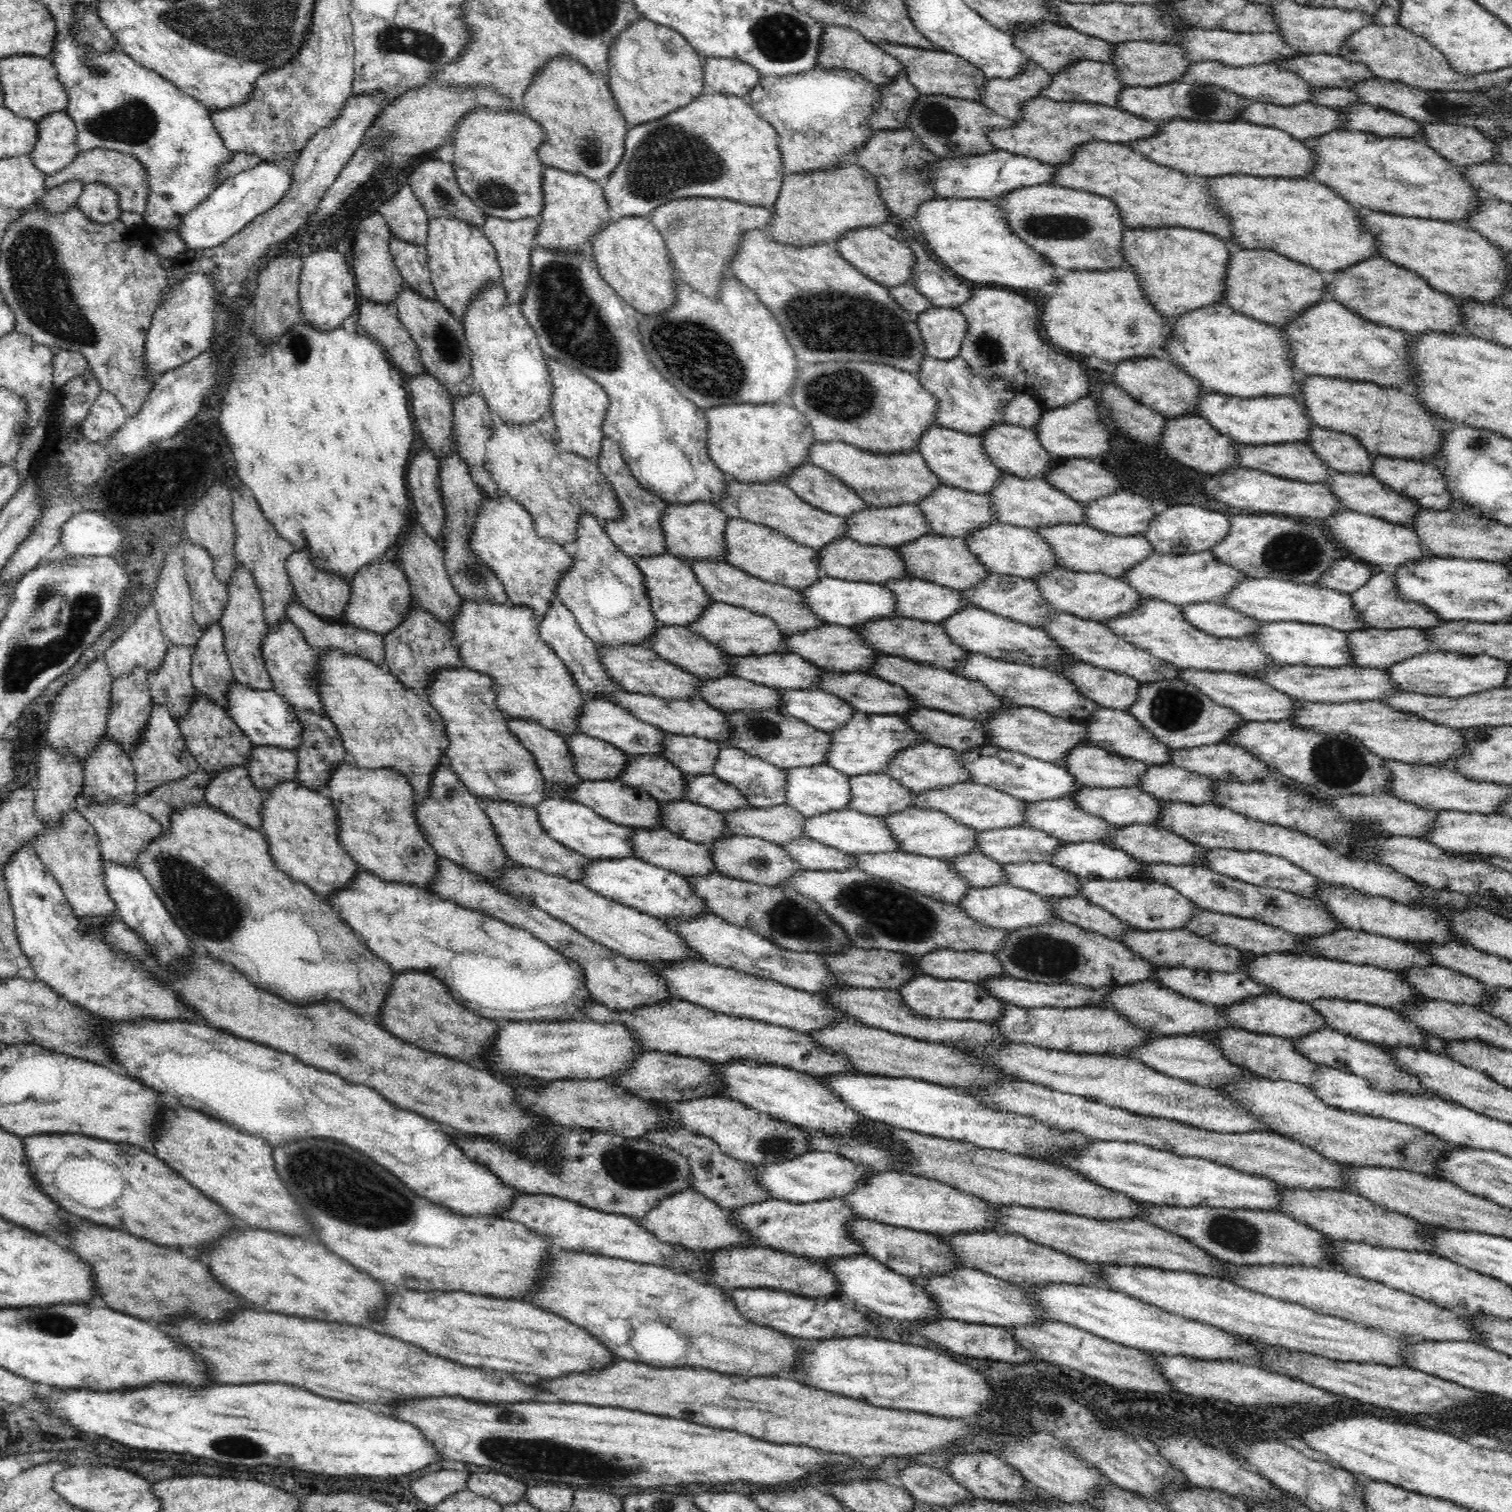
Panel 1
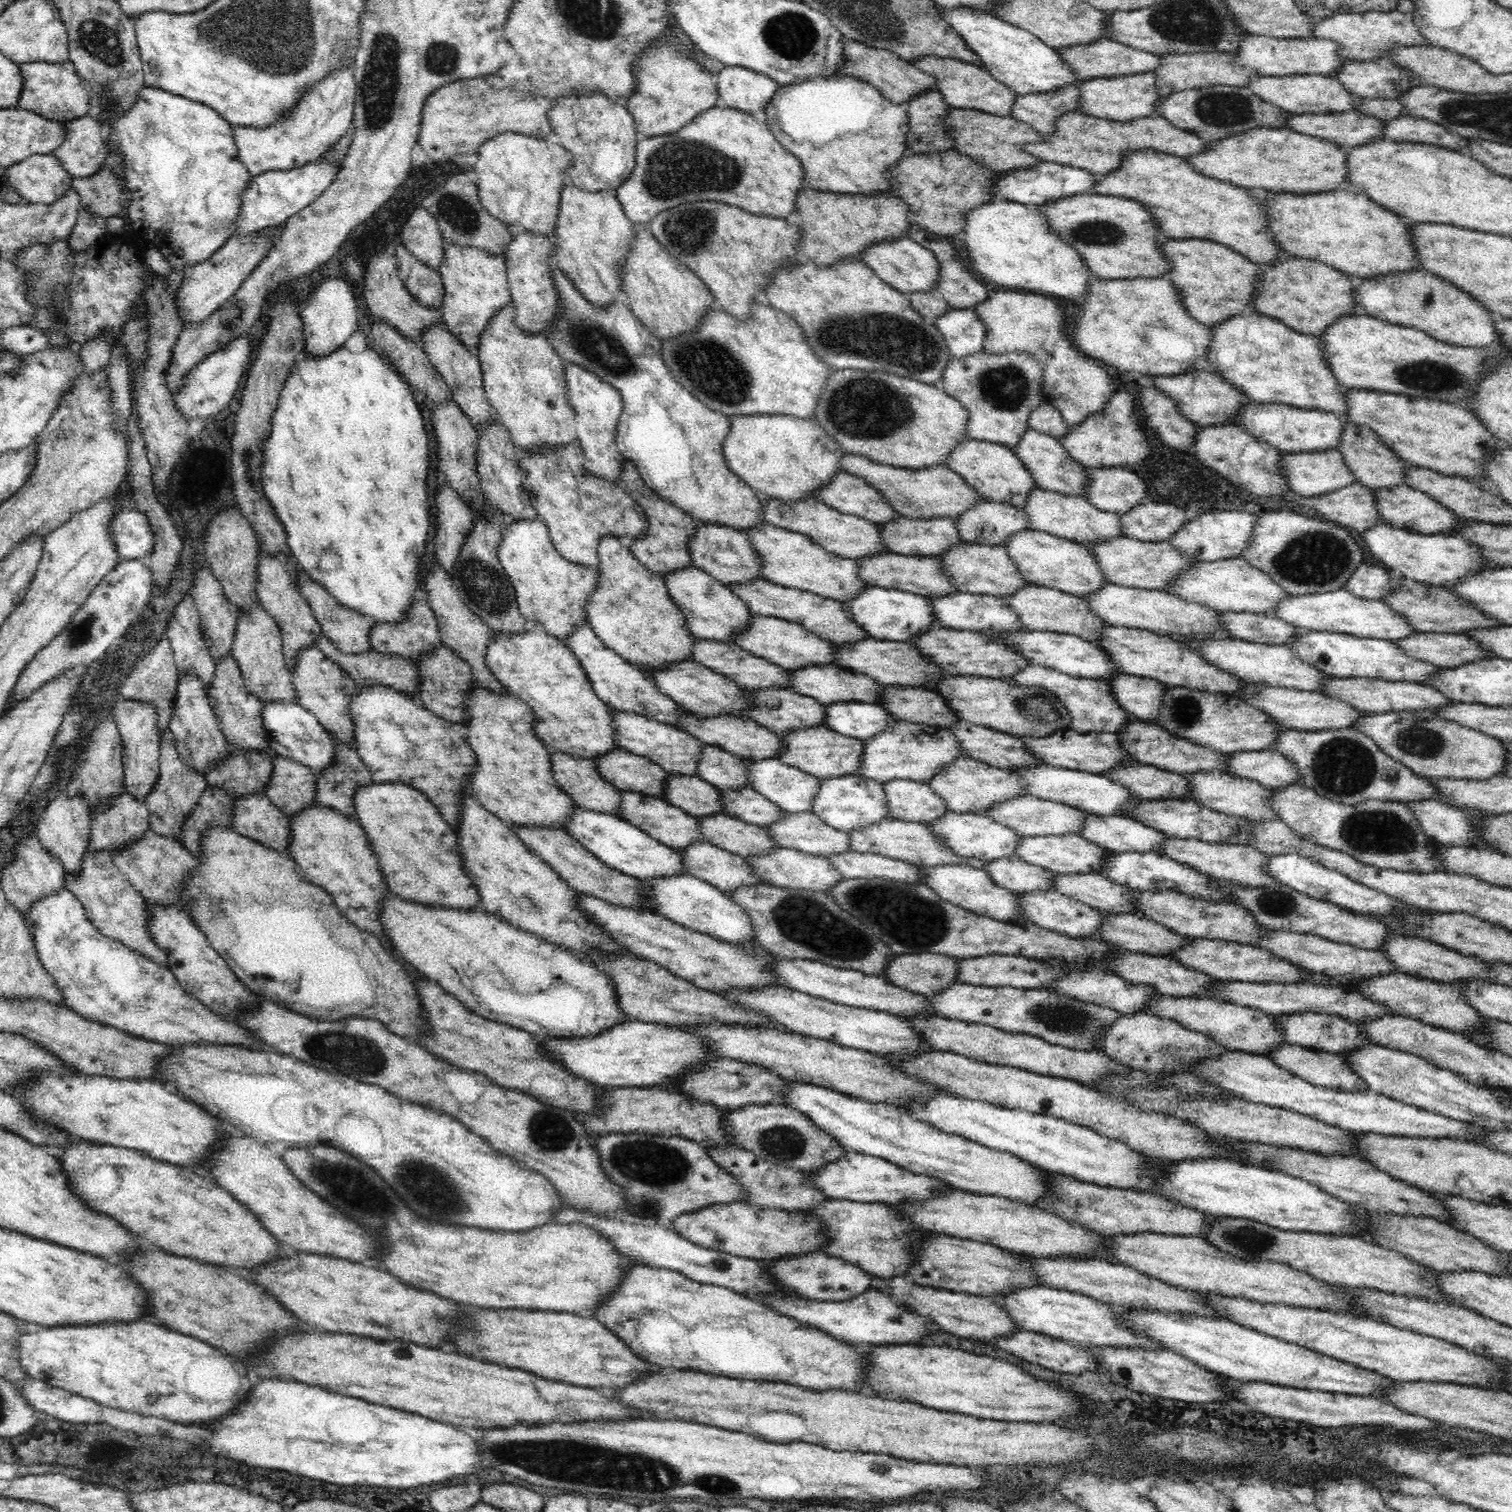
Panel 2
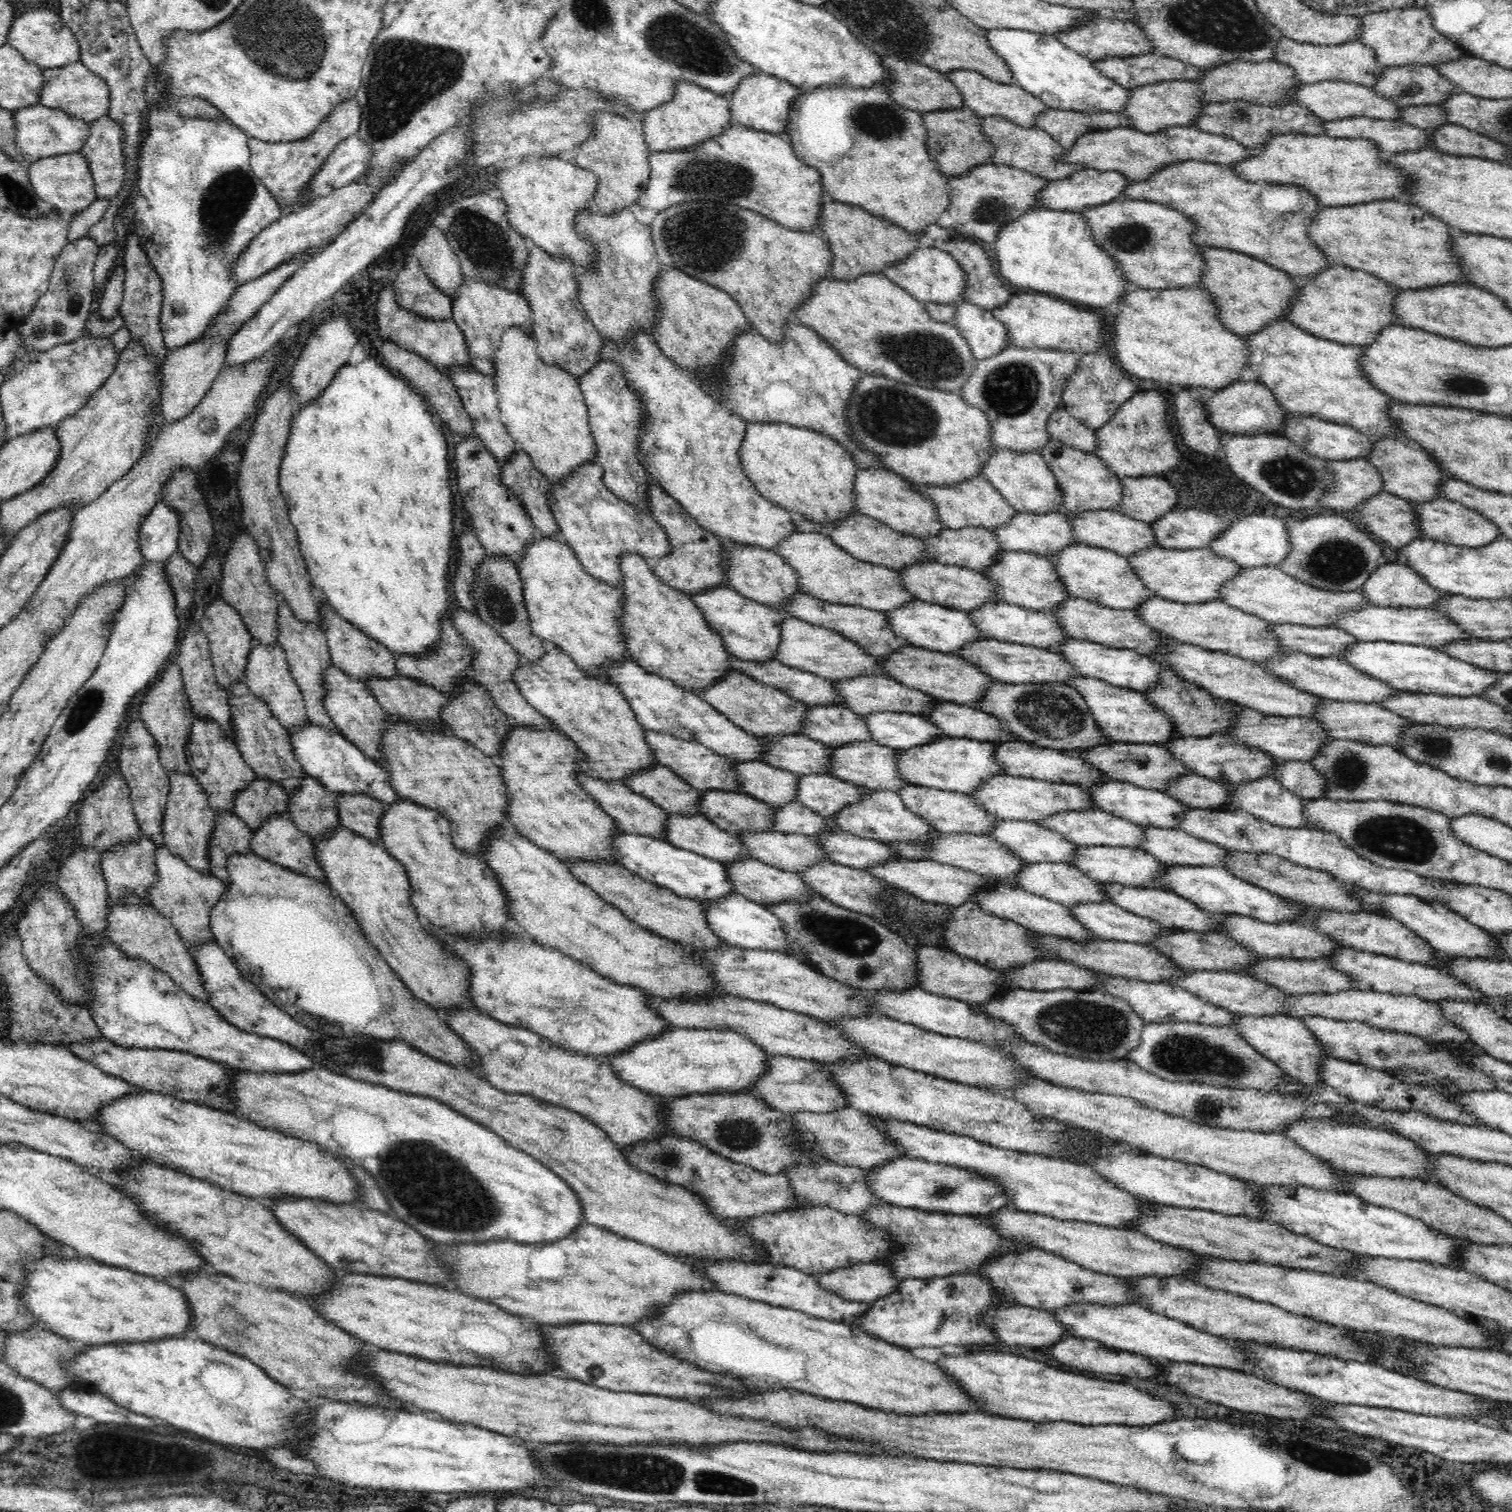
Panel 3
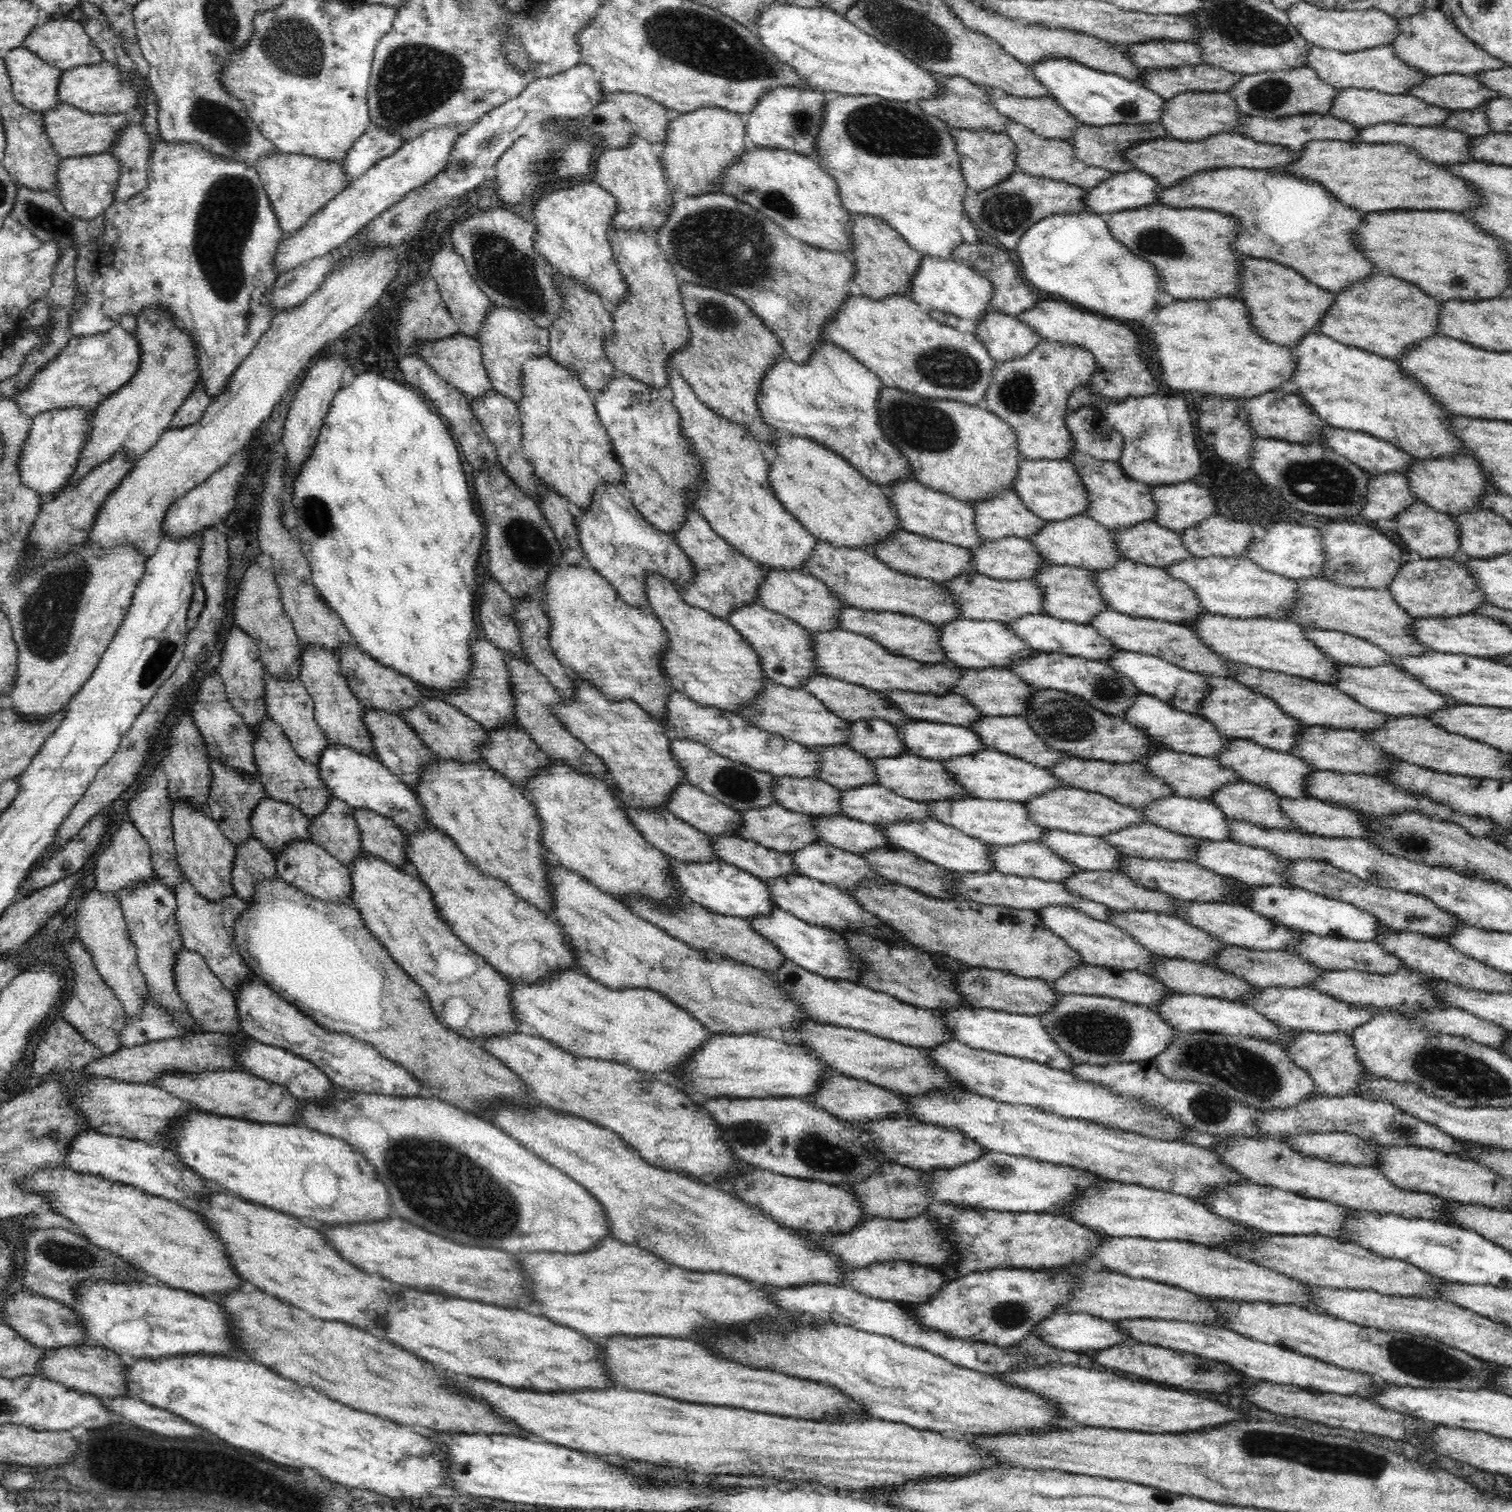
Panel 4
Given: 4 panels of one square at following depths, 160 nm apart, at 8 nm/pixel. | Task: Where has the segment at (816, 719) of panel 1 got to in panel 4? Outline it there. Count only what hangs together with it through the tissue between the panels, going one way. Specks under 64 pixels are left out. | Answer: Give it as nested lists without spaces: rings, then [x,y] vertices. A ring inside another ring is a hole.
[[[917,719],[898,727],[899,738],[910,753],[935,761],[988,749],[968,727]]]

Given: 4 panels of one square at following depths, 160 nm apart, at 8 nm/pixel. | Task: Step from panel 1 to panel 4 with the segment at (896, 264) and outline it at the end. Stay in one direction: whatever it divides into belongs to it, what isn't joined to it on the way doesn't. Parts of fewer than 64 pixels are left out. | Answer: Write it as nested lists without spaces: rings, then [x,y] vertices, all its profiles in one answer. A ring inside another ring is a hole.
[[[923,255],[917,273],[911,278],[908,296],[916,302],[930,304],[932,309],[953,314],[964,320],[972,320],[976,324],[981,316],[991,309],[992,294],[994,287],[991,282],[964,263]]]

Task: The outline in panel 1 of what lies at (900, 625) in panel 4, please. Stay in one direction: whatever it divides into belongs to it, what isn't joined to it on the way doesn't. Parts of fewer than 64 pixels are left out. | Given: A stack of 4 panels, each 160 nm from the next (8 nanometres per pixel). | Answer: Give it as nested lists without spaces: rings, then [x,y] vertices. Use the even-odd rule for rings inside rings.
[[[686,557],[682,559],[694,571],[699,584],[712,600],[738,606],[751,610],[754,614],[771,618],[785,634],[794,634],[826,623],[811,613],[805,598],[801,596],[798,589],[766,582],[724,561],[710,561],[708,559],[692,561]]]

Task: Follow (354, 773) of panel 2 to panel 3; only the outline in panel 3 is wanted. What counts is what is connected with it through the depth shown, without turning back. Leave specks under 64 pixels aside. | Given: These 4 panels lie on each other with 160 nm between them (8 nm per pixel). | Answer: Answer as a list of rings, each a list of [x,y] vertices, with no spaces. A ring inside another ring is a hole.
[[[335,793],[339,822],[344,827],[382,845],[379,837],[379,820],[385,804],[366,793]]]

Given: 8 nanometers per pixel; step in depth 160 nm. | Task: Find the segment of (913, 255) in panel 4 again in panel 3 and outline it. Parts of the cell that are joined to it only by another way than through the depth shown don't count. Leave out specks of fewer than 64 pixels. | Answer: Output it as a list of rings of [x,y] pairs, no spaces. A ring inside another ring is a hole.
[[[840,201],[822,203],[819,228],[833,254],[829,276],[839,281],[849,281],[868,273],[882,273],[885,266],[906,258],[920,246],[918,235],[869,213],[861,206]]]

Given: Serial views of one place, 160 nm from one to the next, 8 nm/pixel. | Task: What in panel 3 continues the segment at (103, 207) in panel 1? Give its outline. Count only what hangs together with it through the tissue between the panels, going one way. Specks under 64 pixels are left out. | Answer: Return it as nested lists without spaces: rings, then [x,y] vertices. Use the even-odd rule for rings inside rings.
[[[89,235],[70,241],[54,265],[48,290],[40,297],[24,324],[18,328],[24,344],[16,356],[30,351],[47,351],[53,346],[78,340],[89,318],[94,292],[94,261],[99,244]]]

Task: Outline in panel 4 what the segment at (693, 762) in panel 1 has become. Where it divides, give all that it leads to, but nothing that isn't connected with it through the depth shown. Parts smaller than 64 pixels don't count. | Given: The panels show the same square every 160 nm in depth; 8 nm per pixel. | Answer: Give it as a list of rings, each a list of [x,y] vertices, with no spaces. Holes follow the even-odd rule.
[[[786,775],[773,779],[775,783],[771,793],[775,802],[781,807],[814,816],[841,814],[840,789],[829,782],[816,777],[802,778]]]

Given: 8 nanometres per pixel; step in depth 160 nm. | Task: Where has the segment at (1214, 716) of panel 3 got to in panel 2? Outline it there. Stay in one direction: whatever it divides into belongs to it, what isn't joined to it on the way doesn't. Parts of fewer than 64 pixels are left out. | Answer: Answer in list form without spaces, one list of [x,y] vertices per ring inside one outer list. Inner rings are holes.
[[[1118,673],[1106,681],[1112,696],[1126,712],[1136,719],[1157,724],[1166,685],[1152,678],[1126,673]]]

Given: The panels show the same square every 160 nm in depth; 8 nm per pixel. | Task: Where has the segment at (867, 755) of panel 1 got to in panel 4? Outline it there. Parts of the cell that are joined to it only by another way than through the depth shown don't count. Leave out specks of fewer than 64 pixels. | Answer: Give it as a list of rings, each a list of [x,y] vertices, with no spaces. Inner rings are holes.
[[[978,749],[975,753],[958,755],[942,761],[967,794],[984,800],[1005,800],[1024,803],[1046,791],[1067,785],[1059,782],[1045,768],[1024,762],[996,749]]]

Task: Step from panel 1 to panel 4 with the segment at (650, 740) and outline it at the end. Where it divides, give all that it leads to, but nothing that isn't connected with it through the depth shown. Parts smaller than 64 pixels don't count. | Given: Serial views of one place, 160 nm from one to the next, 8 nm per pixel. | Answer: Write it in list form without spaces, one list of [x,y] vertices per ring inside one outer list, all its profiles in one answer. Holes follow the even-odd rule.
[[[674,739],[670,743],[670,750],[690,784],[716,797],[736,811],[777,803],[771,793],[771,788],[775,783],[773,778],[776,776],[770,773],[754,770],[746,764],[724,758],[701,742],[693,740]]]

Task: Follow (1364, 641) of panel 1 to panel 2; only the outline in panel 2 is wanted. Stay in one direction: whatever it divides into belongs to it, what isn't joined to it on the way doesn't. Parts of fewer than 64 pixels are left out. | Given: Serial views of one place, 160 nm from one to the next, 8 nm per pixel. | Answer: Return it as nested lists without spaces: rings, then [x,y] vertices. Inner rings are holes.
[[[1420,632],[1394,641],[1403,653],[1414,660],[1440,667],[1457,667],[1472,661],[1496,657],[1478,645],[1467,633]]]

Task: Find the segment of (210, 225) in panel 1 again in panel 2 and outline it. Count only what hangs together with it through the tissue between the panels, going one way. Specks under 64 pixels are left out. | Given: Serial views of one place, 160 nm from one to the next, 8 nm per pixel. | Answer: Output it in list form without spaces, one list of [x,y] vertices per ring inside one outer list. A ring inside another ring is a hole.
[[[316,160],[304,166],[290,170],[265,170],[254,175],[241,192],[239,217],[233,224],[233,237],[246,236],[266,227],[285,223],[290,216],[308,206],[322,194],[326,187],[336,178],[342,160]]]

